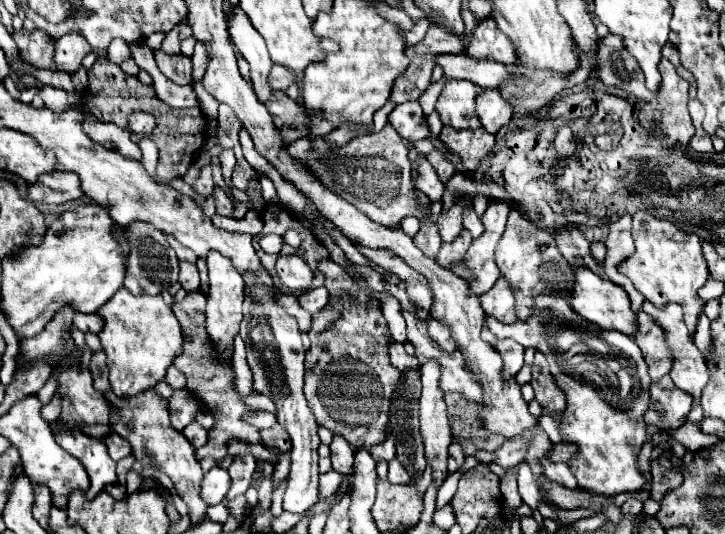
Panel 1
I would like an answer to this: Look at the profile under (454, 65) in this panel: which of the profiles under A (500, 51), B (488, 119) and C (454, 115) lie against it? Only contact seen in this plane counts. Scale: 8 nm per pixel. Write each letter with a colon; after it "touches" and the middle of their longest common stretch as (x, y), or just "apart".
A: touches (485, 58)
B: touches (488, 88)
C: touches (466, 80)

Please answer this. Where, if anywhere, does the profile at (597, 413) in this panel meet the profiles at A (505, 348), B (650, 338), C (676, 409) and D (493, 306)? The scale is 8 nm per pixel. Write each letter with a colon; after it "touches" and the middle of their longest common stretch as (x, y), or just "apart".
A: touches (504, 338)
B: touches (644, 362)
C: touches (647, 406)
D: touches (500, 320)

